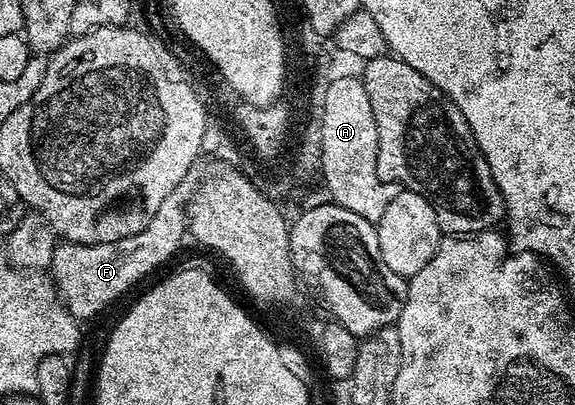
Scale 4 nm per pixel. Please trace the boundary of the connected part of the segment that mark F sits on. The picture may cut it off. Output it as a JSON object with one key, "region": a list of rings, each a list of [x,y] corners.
{"region":[[[183,181],[166,199],[150,223],[138,235],[118,239],[114,243],[101,245],[57,244],[52,255],[50,276],[60,300],[68,306],[73,317],[85,319],[100,313],[111,301],[116,301],[131,285],[136,285],[147,273],[164,265],[176,253],[176,248],[186,241],[186,206],[192,199],[194,185]]]}

